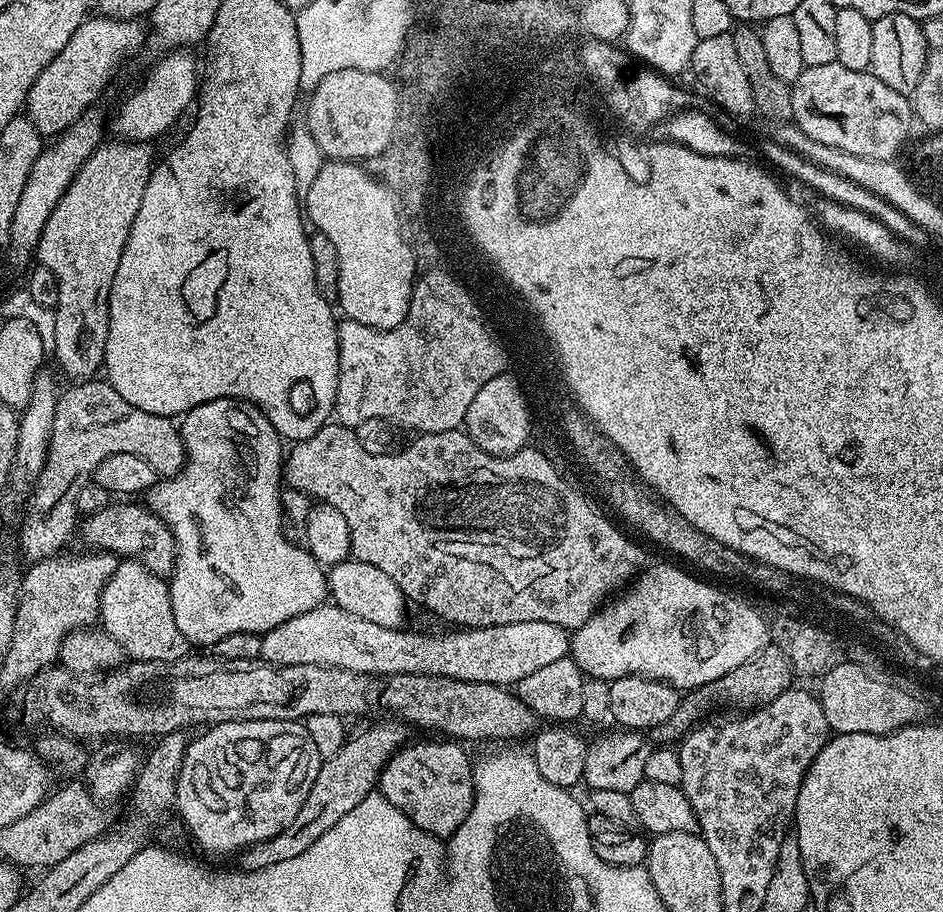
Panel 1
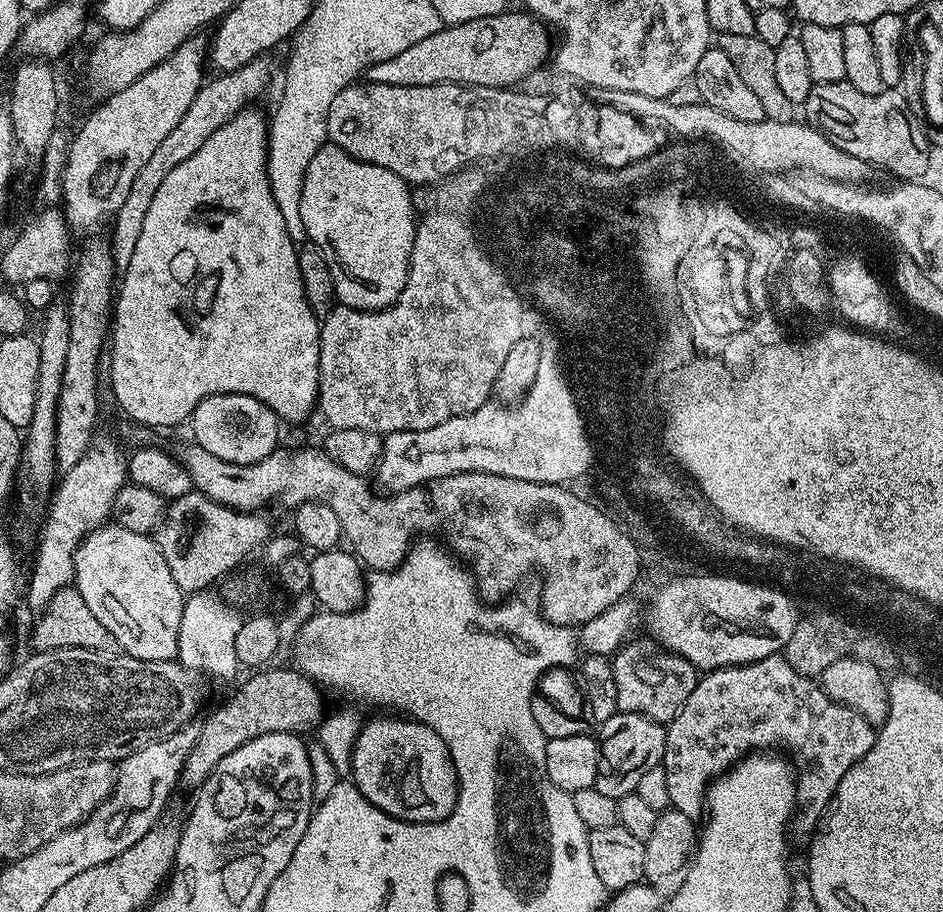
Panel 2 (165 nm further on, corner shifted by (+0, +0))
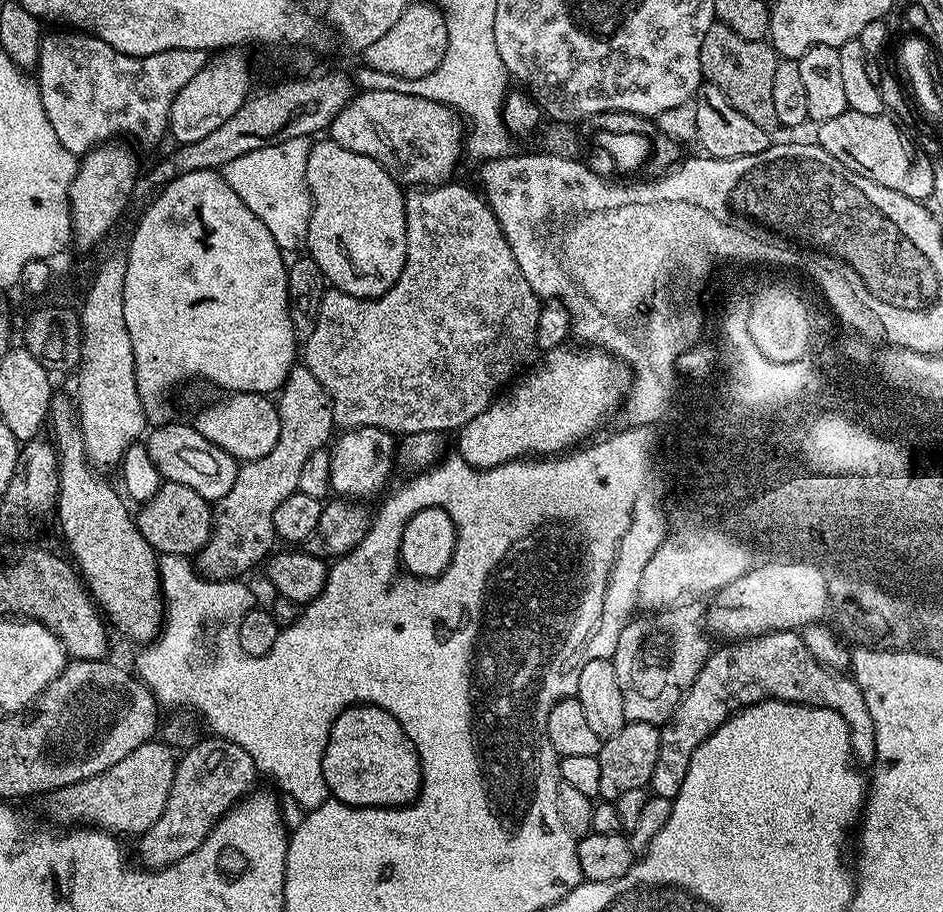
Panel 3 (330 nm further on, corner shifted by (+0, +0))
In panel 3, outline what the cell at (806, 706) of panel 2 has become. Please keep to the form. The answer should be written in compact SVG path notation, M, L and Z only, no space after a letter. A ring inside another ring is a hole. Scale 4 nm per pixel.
M799 631L768 632L765 636L750 636L747 640L733 640L721 645L717 652L716 649L709 651L708 661L702 666L698 678L694 678L674 714L660 728L658 762L654 762L650 781L651 795L673 800L682 786L682 778L686 778L694 750L734 713L764 700L789 700L842 714L850 730L853 757L864 766L876 763L874 718L870 718L862 690L851 675L835 672L818 663L814 654L806 650L806 642Z

